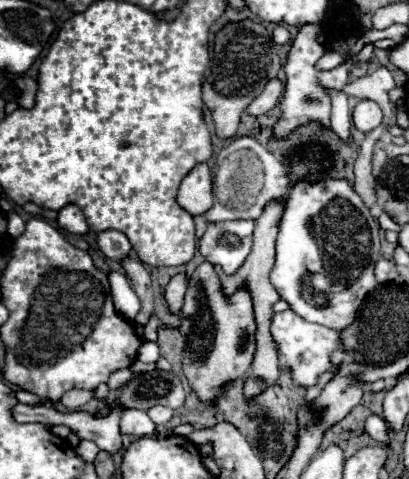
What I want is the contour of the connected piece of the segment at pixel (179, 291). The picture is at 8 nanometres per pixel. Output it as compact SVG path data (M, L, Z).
M178 274L166 286L166 302L170 306L170 312L174 312L174 314L180 312L184 292L186 292L186 276L184 274Z

